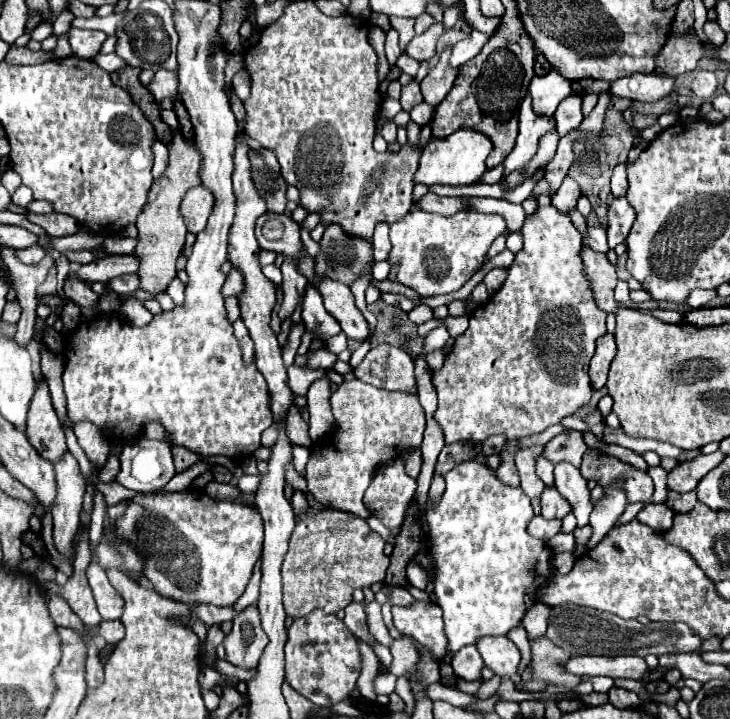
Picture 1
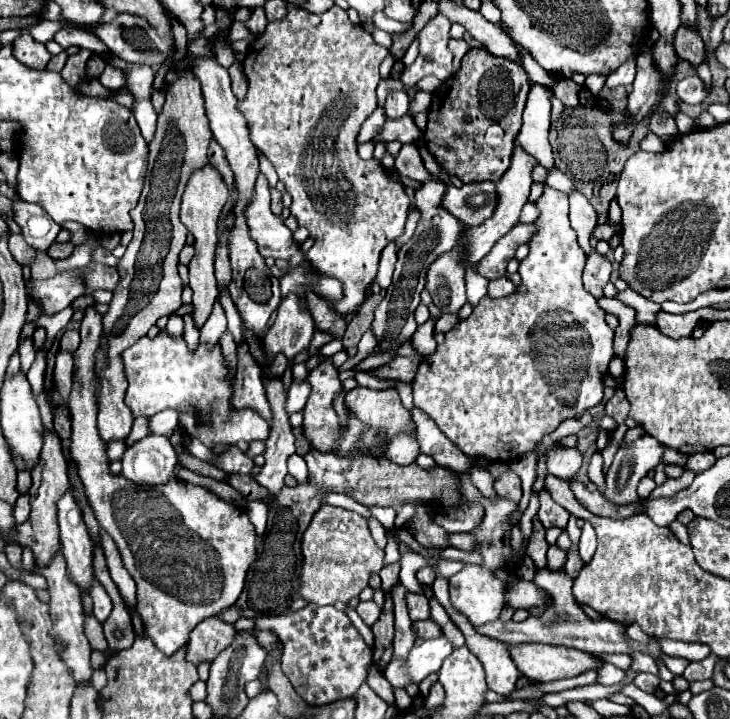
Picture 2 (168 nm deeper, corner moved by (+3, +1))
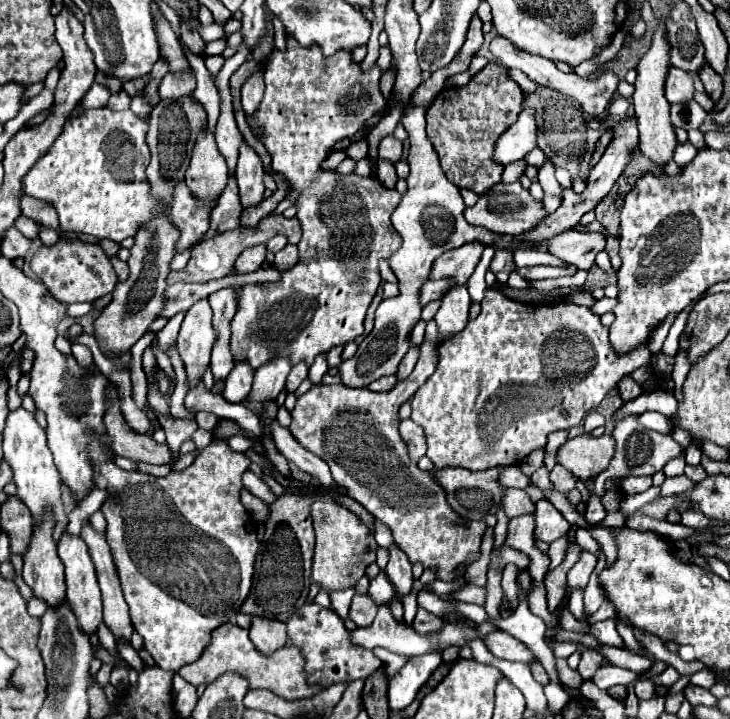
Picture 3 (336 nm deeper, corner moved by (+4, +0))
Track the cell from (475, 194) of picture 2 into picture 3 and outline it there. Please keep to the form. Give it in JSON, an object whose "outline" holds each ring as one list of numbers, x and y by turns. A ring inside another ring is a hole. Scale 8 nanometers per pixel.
{"outline":[[496,183,488,193,480,195,480,199,478,199,478,203,474,207,464,209,464,217,472,225,492,229,494,233,518,235,518,233,524,233,524,231,532,229,542,217,546,217,546,211,544,211,542,203,534,201,530,197,530,193,520,183,512,183,512,185]]}

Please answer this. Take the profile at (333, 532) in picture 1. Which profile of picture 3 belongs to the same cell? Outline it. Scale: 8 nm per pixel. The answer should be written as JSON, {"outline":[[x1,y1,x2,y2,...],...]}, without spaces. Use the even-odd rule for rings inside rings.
{"outline":[[316,499,312,505,316,547,312,563,312,581,320,585,322,591,334,593,350,589,364,575,366,567,376,561,376,541,372,531,346,507,334,503,332,499]]}

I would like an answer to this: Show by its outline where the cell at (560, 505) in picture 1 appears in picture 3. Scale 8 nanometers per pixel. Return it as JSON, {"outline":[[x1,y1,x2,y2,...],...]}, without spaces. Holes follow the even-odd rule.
{"outline":[[540,499,536,503,536,511,534,511,534,519,536,519,536,539,552,543,558,537,562,537,568,531,568,521,564,519,564,515,548,501,548,499]]}

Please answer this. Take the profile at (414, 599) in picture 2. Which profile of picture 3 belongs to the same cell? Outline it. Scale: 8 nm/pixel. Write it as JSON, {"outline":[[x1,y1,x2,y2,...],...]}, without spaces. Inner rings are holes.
{"outline":[[418,607,412,627,414,627,418,633,434,633,434,631,438,631,438,629,442,627,442,623,444,623,444,621,442,621,438,615,434,615,434,613]]}

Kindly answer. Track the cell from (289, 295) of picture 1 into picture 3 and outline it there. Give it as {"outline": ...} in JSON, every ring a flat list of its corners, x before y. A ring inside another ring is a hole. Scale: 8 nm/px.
{"outline":[[278,357,276,361,266,361,260,369,256,369,252,391,246,399,246,407,260,415,264,411,262,401,276,399,278,393,286,385,286,377,292,369,292,363,286,357]]}

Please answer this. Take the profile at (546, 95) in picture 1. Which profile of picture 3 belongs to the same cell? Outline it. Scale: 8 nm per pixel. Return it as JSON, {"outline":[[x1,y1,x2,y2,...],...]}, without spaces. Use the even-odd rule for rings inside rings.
{"outline":[[524,109,518,121,498,139,494,147,494,161,498,161,500,165,508,165,512,161,522,159,536,147,536,139,538,139,536,111]]}

